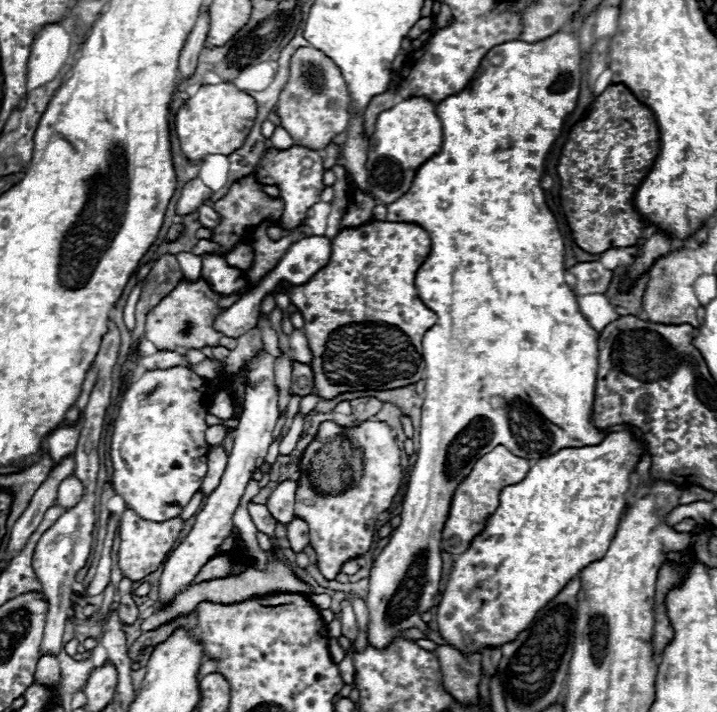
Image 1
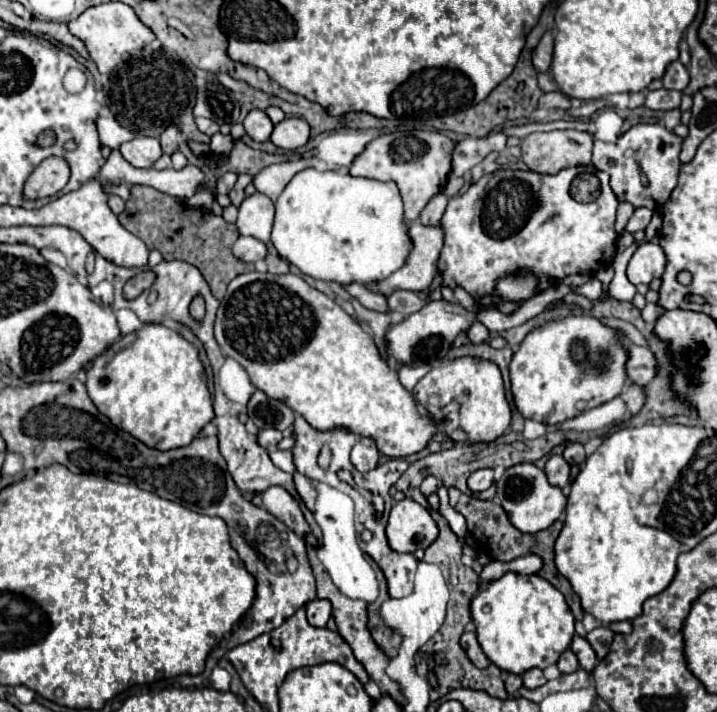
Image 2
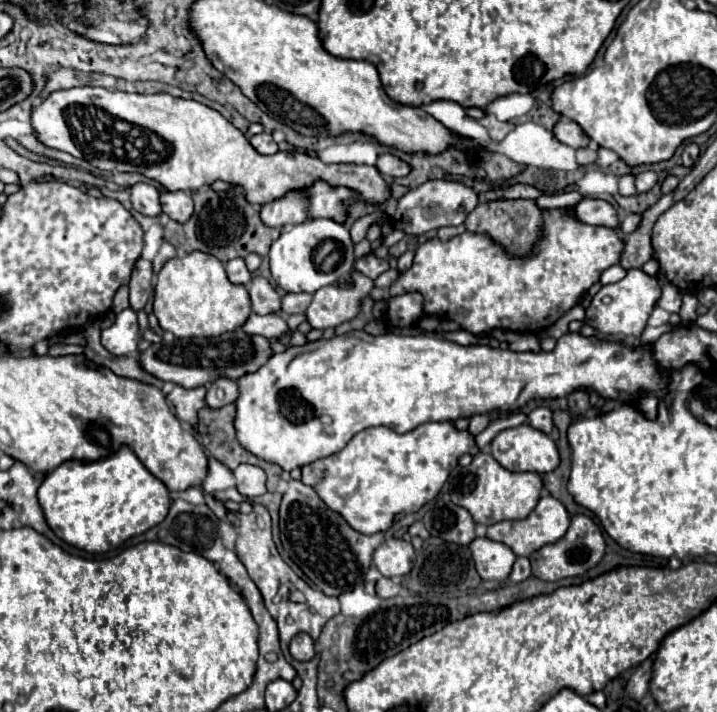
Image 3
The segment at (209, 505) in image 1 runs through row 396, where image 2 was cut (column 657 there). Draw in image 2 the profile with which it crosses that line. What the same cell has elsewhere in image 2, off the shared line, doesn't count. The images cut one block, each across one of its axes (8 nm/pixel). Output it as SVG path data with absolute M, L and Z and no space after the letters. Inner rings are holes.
M652 242L640 244L638 250L634 252L634 256L630 258L630 264L628 264L628 280L632 284L650 284L654 278L660 278L662 276L664 266L666 266L666 254L664 254L664 250L658 244L652 244Z

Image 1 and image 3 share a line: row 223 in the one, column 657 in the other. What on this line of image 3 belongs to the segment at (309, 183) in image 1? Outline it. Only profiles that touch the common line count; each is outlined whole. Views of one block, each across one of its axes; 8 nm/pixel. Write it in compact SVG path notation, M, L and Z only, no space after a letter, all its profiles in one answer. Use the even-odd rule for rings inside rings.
M628 270L620 282L600 288L600 292L594 296L590 308L586 310L584 322L590 324L592 328L596 328L600 334L640 336L646 326L646 320L660 296L662 296L662 288L656 278L644 274L642 270Z

